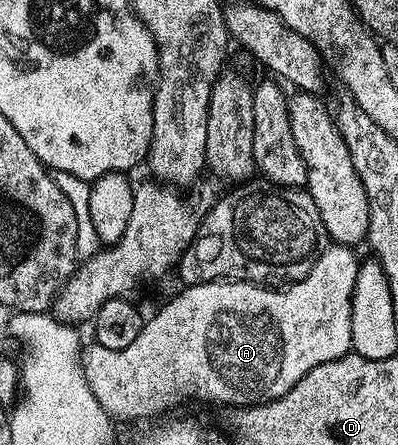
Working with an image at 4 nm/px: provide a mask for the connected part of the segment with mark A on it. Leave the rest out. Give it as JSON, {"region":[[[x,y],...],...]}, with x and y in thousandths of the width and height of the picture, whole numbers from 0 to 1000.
{"region":[[[837,548],[817,560],[791,589],[786,602],[774,604],[766,627],[741,629],[714,640],[709,656],[693,656],[666,638],[628,638],[621,629],[543,629],[540,634],[510,634],[508,638],[477,638],[457,645],[447,665],[435,665],[384,712],[367,717],[349,742],[349,760],[329,769],[329,778],[309,778],[309,787],[269,787],[269,778],[249,778],[241,769],[226,771],[204,793],[204,829],[219,849],[219,867],[229,867],[229,885],[259,912],[259,921],[279,939],[304,944],[354,944],[362,935],[384,935],[420,917],[465,899],[472,890],[497,890],[505,899],[538,899],[545,908],[575,908],[573,912],[623,912],[631,908],[668,908],[731,876],[771,831],[791,831],[812,813],[832,813],[842,804],[862,804],[879,798],[884,784],[882,710],[884,661],[894,638],[902,578],[884,555],[862,548]]]}

